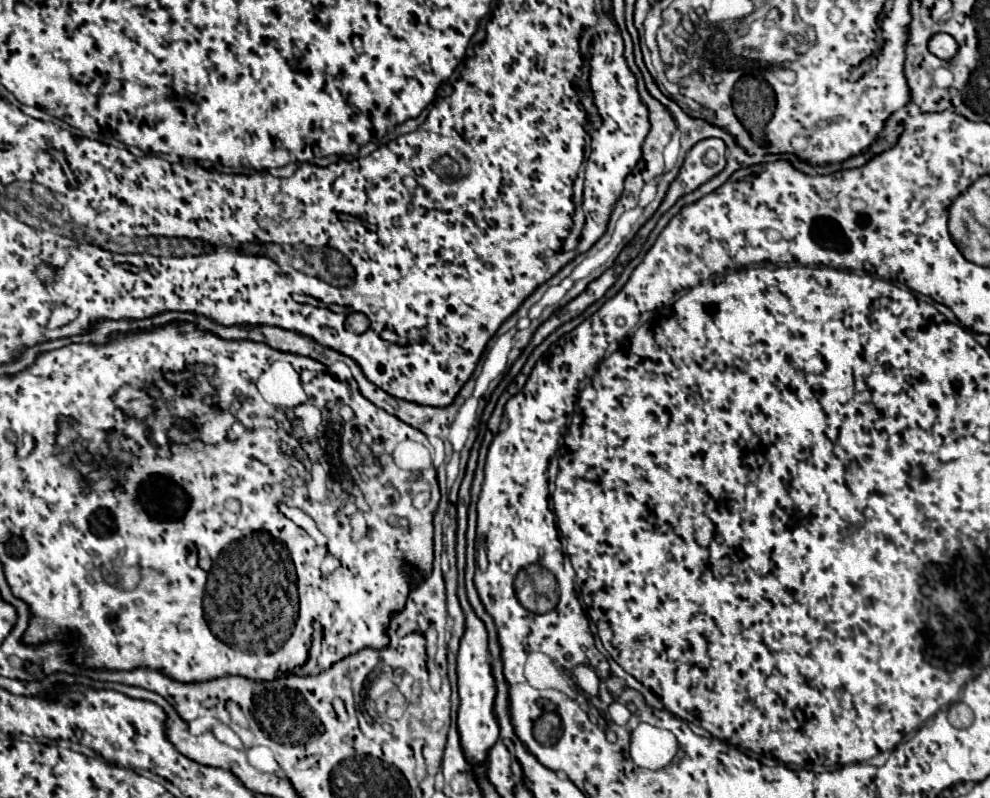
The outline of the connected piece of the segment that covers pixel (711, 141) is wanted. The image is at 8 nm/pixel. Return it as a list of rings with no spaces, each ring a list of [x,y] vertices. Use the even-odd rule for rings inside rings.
[[[706,138],[706,140],[700,140],[686,156],[684,164],[682,164],[682,170],[680,174],[676,176],[676,180],[672,184],[682,184],[682,190],[694,190],[698,188],[700,184],[708,182],[710,178],[714,178],[724,166],[726,166],[726,158],[724,158],[724,152],[726,152],[726,144],[720,140],[720,138]],[[714,148],[718,152],[718,162],[716,164],[706,164],[706,152]]]

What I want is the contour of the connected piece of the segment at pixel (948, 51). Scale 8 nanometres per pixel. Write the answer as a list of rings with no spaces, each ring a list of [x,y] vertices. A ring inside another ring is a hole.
[[[934,34],[930,40],[928,40],[928,48],[934,56],[942,58],[942,60],[950,60],[958,46],[956,46],[956,40],[950,36],[950,34]]]

